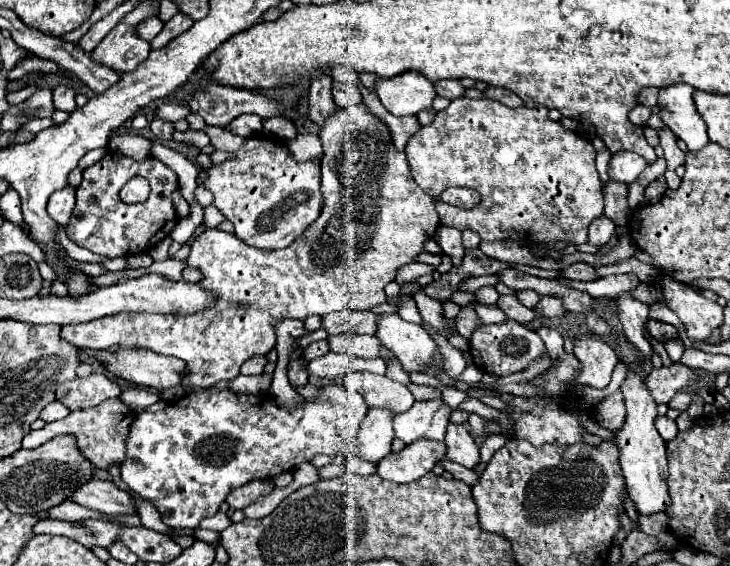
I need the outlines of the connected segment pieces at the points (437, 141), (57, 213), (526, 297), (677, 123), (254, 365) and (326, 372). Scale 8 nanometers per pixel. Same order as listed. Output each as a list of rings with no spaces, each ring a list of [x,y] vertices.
[[[456,98],[446,110],[436,114],[432,124],[422,126],[408,140],[406,156],[412,178],[432,198],[438,198],[448,186],[478,190],[482,200],[476,208],[462,210],[436,200],[436,212],[440,216],[440,224],[454,226],[458,230],[476,230],[482,240],[520,240],[526,246],[562,240],[566,244],[580,246],[588,242],[588,224],[604,212],[602,182],[596,172],[596,150],[592,142],[564,128],[560,122],[550,120],[544,106],[508,108],[486,98]]]
[[[66,186],[58,192],[54,192],[48,200],[48,216],[54,220],[54,222],[60,222],[62,226],[68,224],[70,220],[70,214],[74,210],[74,194],[76,190],[72,186]]]
[[[520,290],[520,292],[516,292],[516,298],[520,300],[520,304],[524,304],[530,310],[534,310],[534,306],[540,302],[540,296],[532,290]]]
[[[672,84],[668,88],[662,88],[658,94],[658,106],[660,106],[660,118],[662,122],[686,142],[688,150],[700,150],[704,144],[708,144],[706,124],[702,122],[694,100],[692,100],[692,86],[686,84]]]
[[[252,356],[252,358],[240,368],[240,372],[242,372],[244,376],[256,376],[256,374],[262,374],[266,362],[268,362],[266,356]]]
[[[328,352],[312,362],[308,362],[308,372],[318,376],[318,378],[338,378],[344,376],[348,372],[356,372],[356,370],[368,370],[368,372],[376,372],[376,374],[384,374],[386,372],[386,362],[384,358],[372,358],[372,360],[360,360],[348,354],[334,354]]]

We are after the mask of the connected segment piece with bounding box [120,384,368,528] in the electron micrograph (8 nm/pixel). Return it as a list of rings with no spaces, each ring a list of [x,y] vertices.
[[[322,384],[318,398],[304,400],[294,408],[276,404],[272,396],[206,388],[170,402],[160,412],[140,412],[136,416],[130,428],[128,458],[120,466],[122,480],[130,486],[130,490],[156,506],[164,524],[172,528],[196,528],[202,518],[218,512],[230,490],[246,482],[274,478],[284,470],[294,470],[298,464],[312,462],[318,454],[358,456],[358,448],[342,448],[344,440],[340,436],[344,430],[358,430],[366,412],[368,406],[362,402],[362,396],[338,384]]]

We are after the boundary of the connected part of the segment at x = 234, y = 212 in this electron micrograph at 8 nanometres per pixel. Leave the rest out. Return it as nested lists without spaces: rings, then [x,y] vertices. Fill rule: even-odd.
[[[206,126],[216,150],[236,154],[236,160],[212,166],[206,188],[214,194],[218,210],[234,224],[236,236],[254,248],[280,250],[290,246],[320,214],[322,194],[318,182],[320,160],[294,162],[286,144],[268,136],[240,138],[226,128]]]

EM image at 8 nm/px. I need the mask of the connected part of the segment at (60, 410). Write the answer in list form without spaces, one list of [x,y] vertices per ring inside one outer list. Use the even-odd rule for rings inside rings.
[[[50,402],[42,412],[40,412],[40,418],[44,422],[56,422],[56,420],[62,420],[68,416],[68,410],[60,404],[60,402]]]

